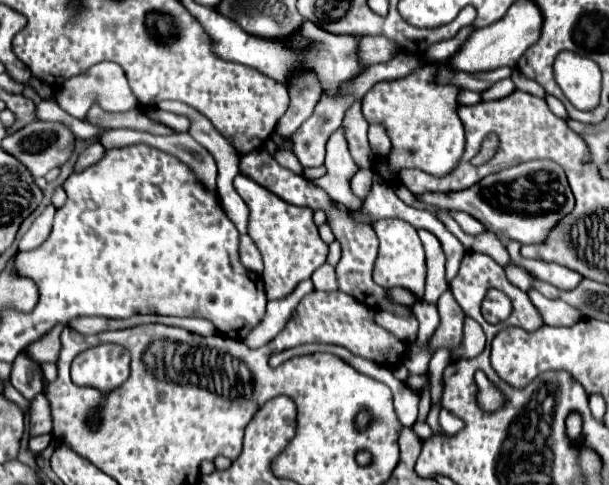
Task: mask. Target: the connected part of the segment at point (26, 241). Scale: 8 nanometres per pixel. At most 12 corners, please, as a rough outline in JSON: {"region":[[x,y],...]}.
{"region":[[55,206],[45,208],[21,238],[19,250],[33,250],[47,240]]}

